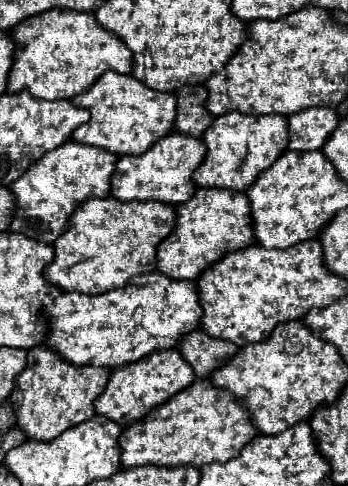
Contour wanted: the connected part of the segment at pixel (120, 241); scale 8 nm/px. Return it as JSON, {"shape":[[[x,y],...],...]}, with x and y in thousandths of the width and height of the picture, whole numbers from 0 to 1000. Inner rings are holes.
{"shape":[[[261,407],[244,412],[216,428],[216,436],[198,449],[198,461],[152,498],[158,531],[152,539],[124,556],[124,568],[135,580],[170,588],[187,601],[233,601],[233,605],[296,605],[319,593],[359,588],[382,568],[428,564],[445,556],[445,510],[451,502],[497,473],[503,465],[503,428],[463,416],[342,416],[330,407]]]}

